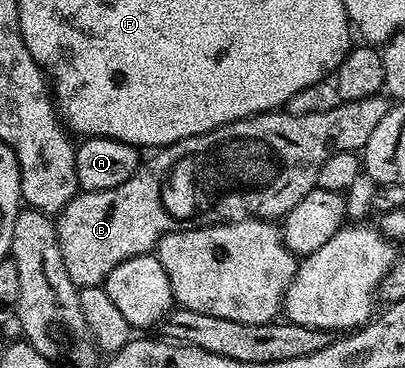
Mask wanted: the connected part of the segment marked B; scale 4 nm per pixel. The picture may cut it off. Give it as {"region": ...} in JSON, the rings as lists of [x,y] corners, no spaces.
{"region":[[[379,93],[374,96],[366,96],[366,100],[341,101],[340,105],[330,108],[330,112],[310,112],[310,116],[294,116],[287,112],[256,114],[252,118],[243,118],[237,122],[219,126],[218,129],[205,134],[183,138],[181,142],[176,142],[172,146],[157,149],[153,153],[156,155],[153,158],[145,157],[134,172],[134,176],[130,176],[130,180],[126,180],[126,184],[118,184],[118,188],[110,188],[106,192],[90,192],[89,190],[77,192],[54,218],[58,244],[62,252],[62,264],[66,266],[66,272],[70,272],[70,280],[74,280],[77,288],[99,286],[104,283],[106,276],[110,276],[110,272],[114,272],[114,268],[118,268],[118,264],[122,264],[122,260],[130,260],[139,254],[155,251],[161,236],[175,230],[191,230],[197,226],[214,226],[218,222],[237,222],[243,218],[283,219],[284,215],[294,208],[294,204],[298,204],[298,200],[302,200],[306,196],[306,192],[317,189],[318,172],[330,156],[334,156],[338,152],[363,151],[366,140],[370,140],[374,128],[382,120],[382,116],[386,116],[389,105],[389,99],[383,93]]]}

